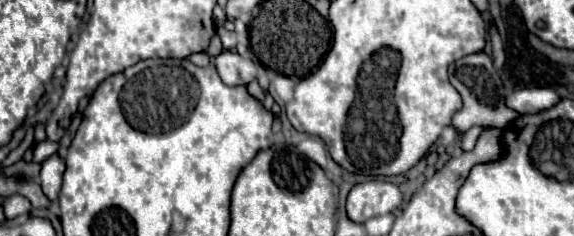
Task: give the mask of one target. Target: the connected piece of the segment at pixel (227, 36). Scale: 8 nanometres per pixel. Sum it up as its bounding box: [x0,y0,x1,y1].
[217,27,237,51]

